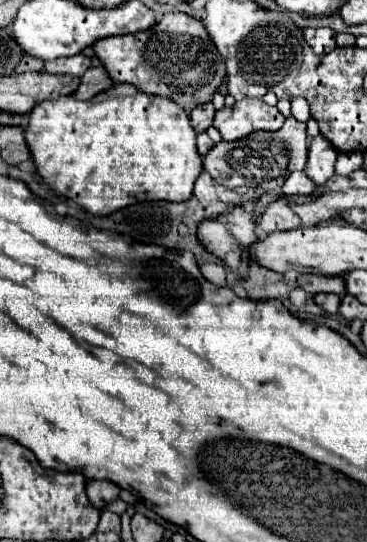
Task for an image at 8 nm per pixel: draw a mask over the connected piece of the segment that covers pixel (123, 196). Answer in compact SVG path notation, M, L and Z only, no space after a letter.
M127 83L115 84L104 101L78 101L74 97L42 101L28 117L26 145L36 173L58 195L76 201L94 215L112 215L140 201L186 201L192 195L194 181L202 173L196 131L190 125L188 113L166 97L150 97Z

